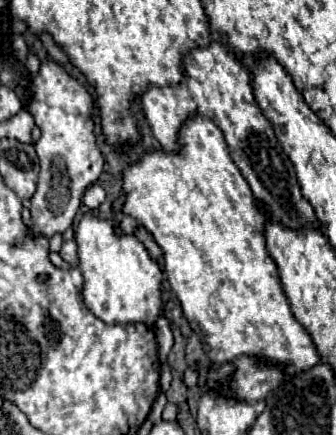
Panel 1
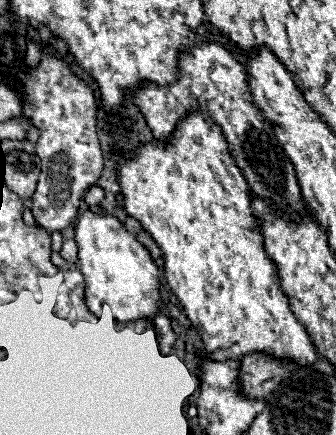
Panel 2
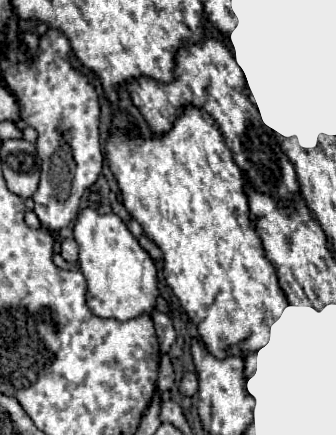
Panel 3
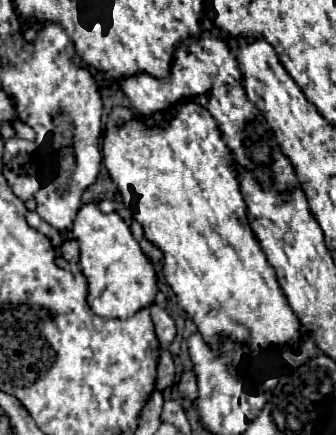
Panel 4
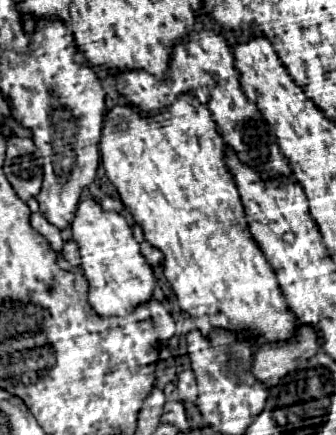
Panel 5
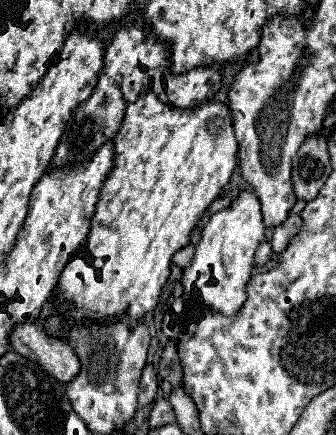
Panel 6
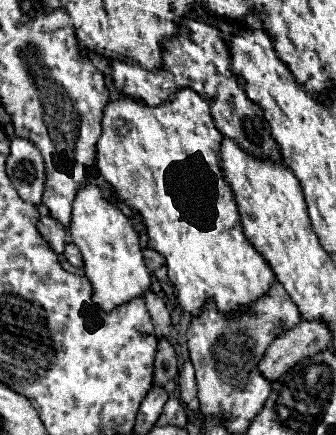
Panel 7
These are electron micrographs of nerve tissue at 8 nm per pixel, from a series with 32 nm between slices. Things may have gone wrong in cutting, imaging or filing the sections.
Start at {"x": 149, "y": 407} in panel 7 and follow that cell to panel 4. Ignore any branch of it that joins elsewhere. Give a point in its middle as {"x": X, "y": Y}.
{"x": 150, "y": 419}

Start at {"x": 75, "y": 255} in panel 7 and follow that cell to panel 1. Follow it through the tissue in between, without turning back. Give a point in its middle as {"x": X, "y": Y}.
{"x": 68, "y": 253}

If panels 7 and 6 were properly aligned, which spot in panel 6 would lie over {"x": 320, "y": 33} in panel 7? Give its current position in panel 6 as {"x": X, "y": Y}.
{"x": 15, "y": 33}

